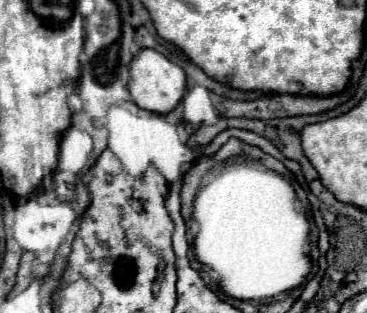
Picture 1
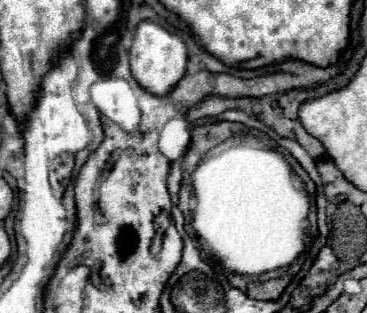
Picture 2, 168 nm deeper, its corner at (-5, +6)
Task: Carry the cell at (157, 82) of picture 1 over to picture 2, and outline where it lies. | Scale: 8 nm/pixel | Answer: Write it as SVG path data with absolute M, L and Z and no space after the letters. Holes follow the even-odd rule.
M142 21L136 27L136 35L130 49L130 69L132 69L132 77L138 81L138 85L144 91L156 97L166 97L186 75L186 61L188 61L186 45L178 35L172 35L160 25L150 21Z

